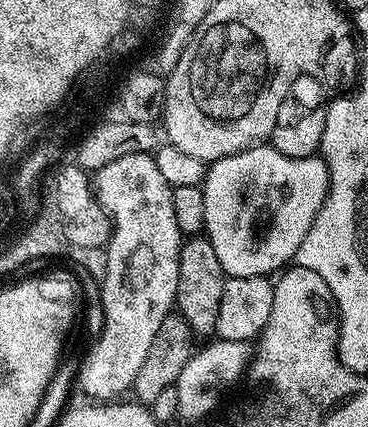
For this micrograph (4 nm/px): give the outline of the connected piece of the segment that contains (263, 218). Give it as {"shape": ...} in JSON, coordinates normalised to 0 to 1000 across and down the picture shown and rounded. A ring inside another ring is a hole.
{"shape":[[[696,335],[679,349],[571,379],[546,426],[557,457],[557,550],[579,569],[579,588],[590,588],[609,642],[617,649],[723,649],[766,632],[799,604],[807,578],[853,522],[897,431],[899,412],[875,365],[777,368],[726,335]]]}

